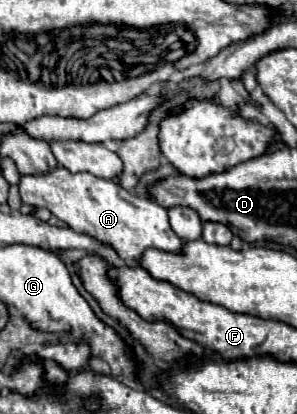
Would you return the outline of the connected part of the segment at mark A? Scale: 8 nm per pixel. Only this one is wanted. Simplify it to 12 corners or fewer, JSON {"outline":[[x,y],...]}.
{"outline":[[59,166],[23,176],[23,204],[139,262],[183,240],[167,210]]}

